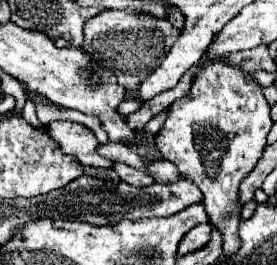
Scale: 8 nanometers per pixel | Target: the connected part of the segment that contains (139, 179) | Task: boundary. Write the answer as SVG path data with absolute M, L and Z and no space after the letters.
M112 162L112 170L120 176L120 180L128 182L130 186L142 188L142 186L152 184L152 178L150 178L148 174L136 170L136 168L132 168L132 166L126 166L126 164L122 164L122 162Z

